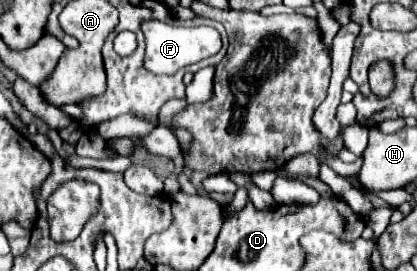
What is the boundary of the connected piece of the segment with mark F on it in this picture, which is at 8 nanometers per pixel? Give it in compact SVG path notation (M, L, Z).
M157 20L143 22L143 34L147 42L147 54L145 54L145 68L153 74L175 74L177 70L191 66L199 60L205 60L221 50L221 36L211 26L193 26L193 28L181 28L181 26L169 26Z

